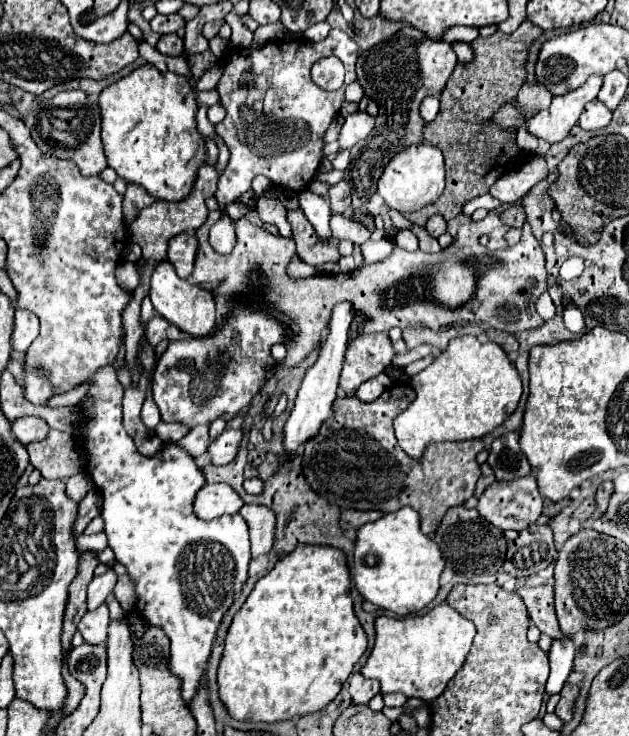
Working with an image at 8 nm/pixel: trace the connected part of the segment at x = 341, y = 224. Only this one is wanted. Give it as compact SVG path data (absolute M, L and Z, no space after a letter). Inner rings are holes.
M338 214L332 216L330 228L332 228L332 236L336 240L350 240L354 244L364 244L372 236L372 232L366 226L362 226L360 222L344 218L344 216L338 216Z

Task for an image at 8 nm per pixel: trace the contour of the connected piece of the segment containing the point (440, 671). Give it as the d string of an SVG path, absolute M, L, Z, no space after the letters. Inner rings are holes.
M446 602L438 604L430 612L422 616L410 616L410 618L390 618L390 616L378 616L376 618L376 644L368 658L368 662L362 666L364 678L376 678L380 680L382 692L400 692L408 698L420 698L424 702L436 700L446 688L446 684L452 680L452 676L462 668L472 638L476 634L476 628L470 620L460 616L454 608L450 608Z

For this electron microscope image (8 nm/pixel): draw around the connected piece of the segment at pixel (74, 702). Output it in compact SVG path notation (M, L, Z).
M64 662L64 670L62 670L62 674L64 674L64 682L66 682L66 686L68 686L66 714L70 714L70 712L78 706L78 702L80 702L80 698L82 698L82 694L84 694L84 686L82 686L76 678L70 676L70 672L68 672L68 668L66 668L66 662Z

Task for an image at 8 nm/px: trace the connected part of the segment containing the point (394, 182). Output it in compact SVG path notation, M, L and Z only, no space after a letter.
M422 142L414 144L412 148L406 148L404 152L398 152L390 164L384 168L384 174L378 182L378 194L384 198L384 202L406 214L416 212L428 204L432 204L444 190L444 156L438 148Z

